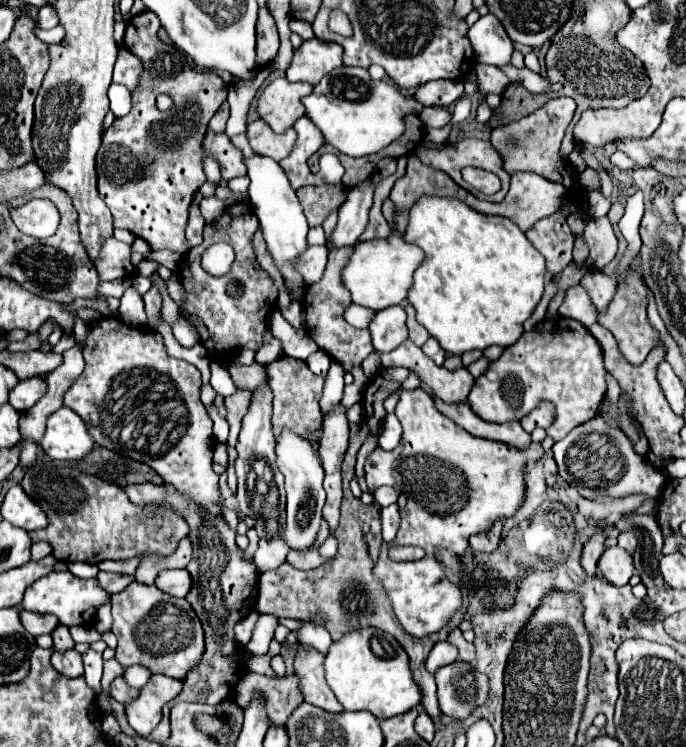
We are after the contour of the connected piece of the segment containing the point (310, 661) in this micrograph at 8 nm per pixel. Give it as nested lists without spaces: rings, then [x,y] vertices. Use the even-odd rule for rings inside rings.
[[[299,646],[295,654],[295,674],[299,676],[299,690],[305,702],[329,712],[341,712],[343,708],[339,700],[335,698],[335,694],[325,682],[323,660],[325,660],[325,654],[321,654],[319,650]]]

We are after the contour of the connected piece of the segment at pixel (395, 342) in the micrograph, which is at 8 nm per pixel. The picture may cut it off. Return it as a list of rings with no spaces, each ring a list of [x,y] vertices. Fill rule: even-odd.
[[[389,306],[375,314],[369,324],[371,340],[377,352],[391,352],[407,338],[403,306]]]

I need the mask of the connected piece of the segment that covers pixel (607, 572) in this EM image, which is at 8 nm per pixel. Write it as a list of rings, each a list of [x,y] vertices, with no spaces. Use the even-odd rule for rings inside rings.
[[[619,546],[607,548],[597,564],[597,572],[601,574],[601,578],[605,578],[609,584],[617,588],[629,582],[629,578],[633,576],[633,570],[635,570],[633,558]]]

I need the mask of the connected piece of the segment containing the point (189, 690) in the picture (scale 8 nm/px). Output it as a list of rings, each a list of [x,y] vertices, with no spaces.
[[[151,482],[129,484],[125,486],[125,492],[135,506],[157,504],[157,506],[171,506],[173,510],[177,510],[189,524],[189,540],[193,544],[193,558],[187,564],[187,572],[191,574],[193,584],[185,600],[193,606],[193,610],[197,612],[203,624],[205,652],[199,664],[193,670],[189,670],[189,674],[185,676],[181,694],[163,708],[163,726],[165,726],[173,704],[199,702],[199,704],[219,706],[221,702],[235,698],[235,688],[247,670],[241,658],[243,648],[235,640],[233,628],[241,618],[245,618],[245,614],[251,614],[255,610],[261,572],[253,558],[247,560],[245,554],[239,552],[235,544],[235,530],[231,530],[223,518],[209,514],[201,506],[183,500],[181,494],[169,492],[165,486],[159,484],[151,484]]]

